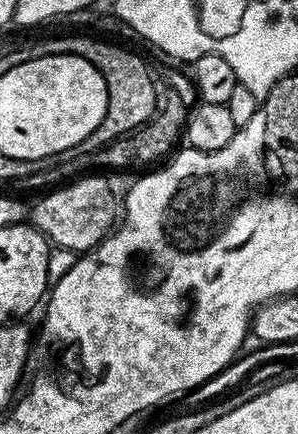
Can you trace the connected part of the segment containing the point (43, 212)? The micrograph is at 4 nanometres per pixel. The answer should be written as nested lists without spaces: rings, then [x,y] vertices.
[[[98,173],[78,177],[67,187],[50,191],[32,207],[32,226],[42,232],[55,248],[85,253],[97,247],[111,231],[115,230],[114,199],[110,196],[110,183]]]

